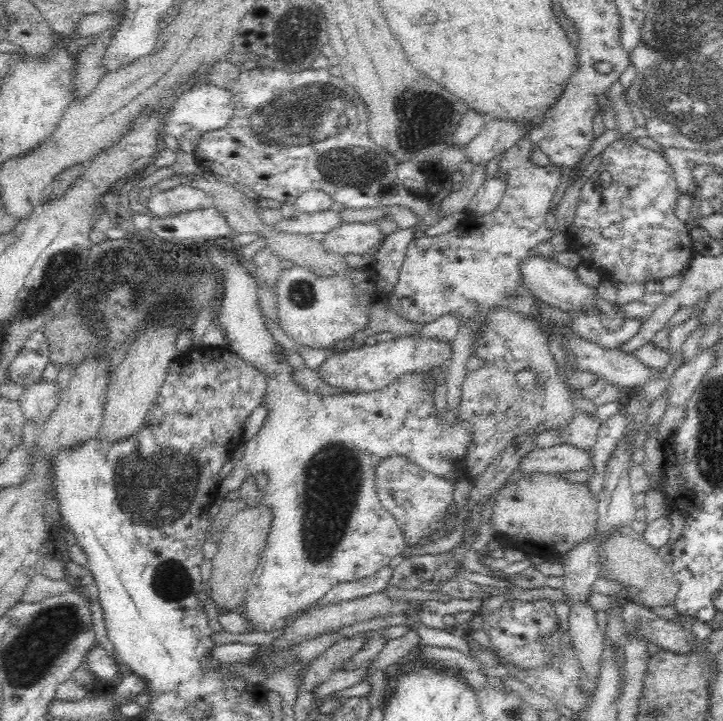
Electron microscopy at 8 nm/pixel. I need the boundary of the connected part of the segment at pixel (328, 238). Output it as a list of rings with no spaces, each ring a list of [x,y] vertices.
[[[374,221],[343,222],[325,234],[322,245],[336,254],[362,254],[385,237]]]

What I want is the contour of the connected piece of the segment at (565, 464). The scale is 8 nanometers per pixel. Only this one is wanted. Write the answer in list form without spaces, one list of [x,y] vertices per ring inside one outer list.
[[[564,443],[548,448],[533,448],[521,460],[525,474],[559,475],[569,471],[588,471],[593,466],[593,451]]]

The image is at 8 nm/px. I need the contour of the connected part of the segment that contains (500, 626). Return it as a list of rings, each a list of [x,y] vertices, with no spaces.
[[[507,600],[503,605],[485,618],[483,628],[489,633],[493,646],[491,649],[505,664],[528,668],[543,665],[550,660],[551,654],[541,642],[544,635],[549,635],[558,628],[559,620],[552,603],[540,601]]]

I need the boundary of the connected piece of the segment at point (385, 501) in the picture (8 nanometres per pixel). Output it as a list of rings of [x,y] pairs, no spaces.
[[[394,453],[378,463],[374,481],[381,505],[399,521],[407,539],[407,546],[414,546],[420,539],[435,533],[437,528],[444,525],[444,518],[450,515],[443,512],[454,502],[452,491],[455,482],[444,481],[425,472],[402,455]]]

